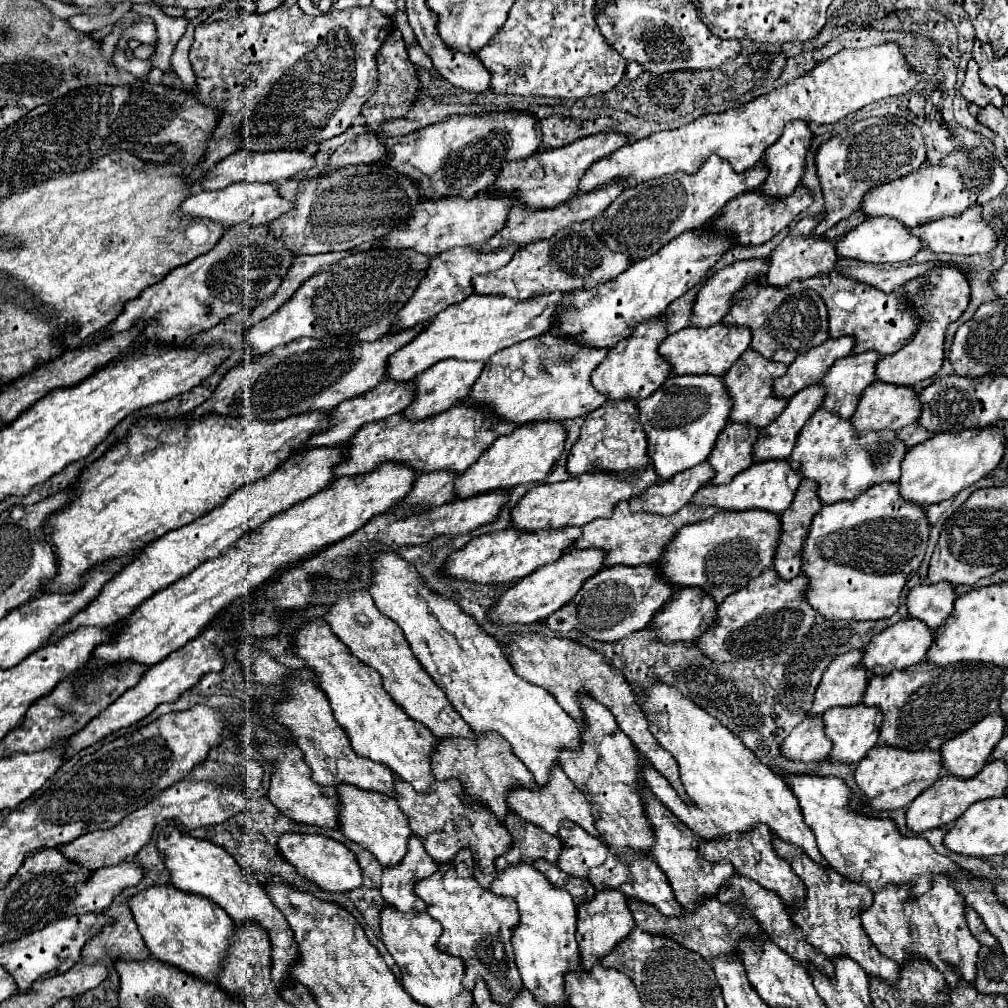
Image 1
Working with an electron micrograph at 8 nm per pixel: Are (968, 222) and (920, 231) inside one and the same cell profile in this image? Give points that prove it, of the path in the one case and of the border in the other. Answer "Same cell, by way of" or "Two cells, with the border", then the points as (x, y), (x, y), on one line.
Same cell, by way of (944, 230)

